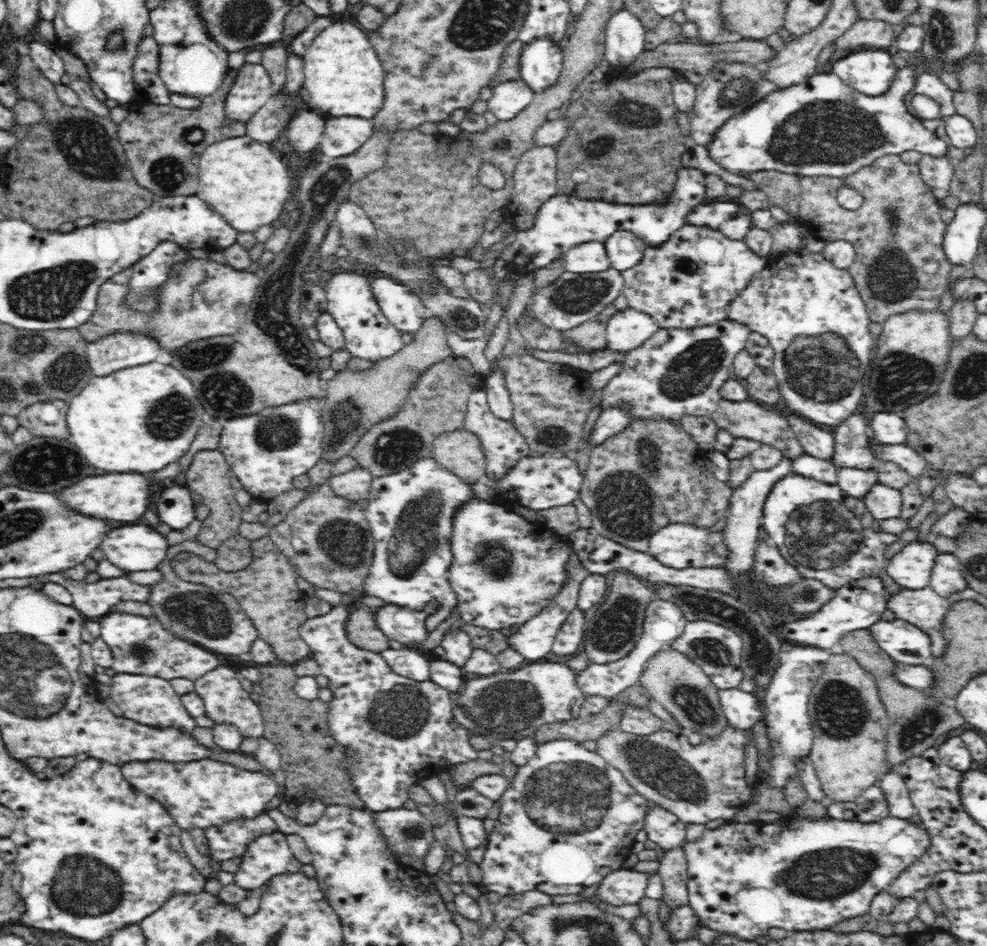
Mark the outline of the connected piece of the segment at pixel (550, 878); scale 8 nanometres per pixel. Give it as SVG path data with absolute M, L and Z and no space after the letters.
M574 740L539 744L536 754L519 767L510 781L506 792L497 800L500 816L484 845L485 853L479 864L485 888L502 897L531 890L550 896L579 894L587 886L599 884L608 873L624 869L624 861L631 854L638 831L644 828L650 801L596 751L588 751Z

